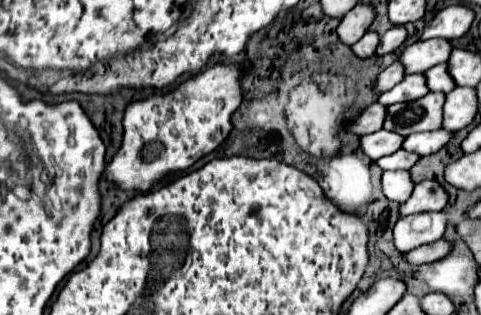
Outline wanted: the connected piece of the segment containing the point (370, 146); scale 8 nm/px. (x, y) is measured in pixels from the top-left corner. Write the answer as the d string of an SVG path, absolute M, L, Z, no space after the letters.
M381 129L381 131L375 131L375 133L363 135L361 137L361 149L365 151L365 155L369 155L373 161L377 161L377 159L391 155L397 149L401 149L403 141L405 141L403 135Z

